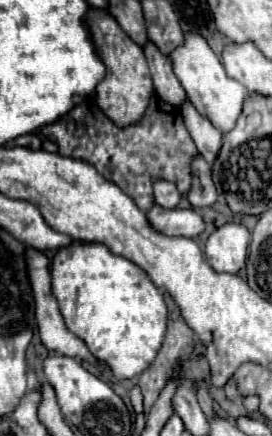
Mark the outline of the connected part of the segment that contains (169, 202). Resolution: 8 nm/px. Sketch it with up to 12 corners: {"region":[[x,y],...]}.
{"region":[[154,181],[154,201],[164,209],[174,209],[182,195],[174,183]]}

